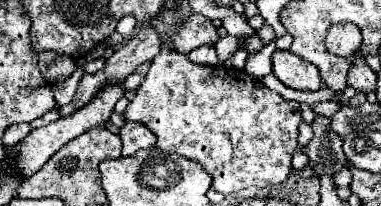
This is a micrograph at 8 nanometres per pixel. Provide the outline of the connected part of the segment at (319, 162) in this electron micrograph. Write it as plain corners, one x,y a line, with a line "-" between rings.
316,115
312,121
314,137
306,145
306,153
310,159
308,167
314,169
314,173
318,177
322,177
322,175
334,177
338,171
346,169
346,157
342,151
342,137
338,137
330,129
330,123
332,123
332,117

